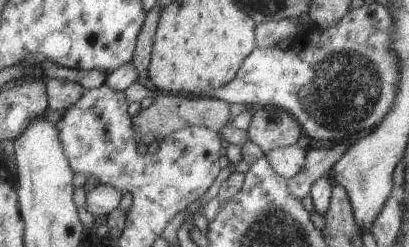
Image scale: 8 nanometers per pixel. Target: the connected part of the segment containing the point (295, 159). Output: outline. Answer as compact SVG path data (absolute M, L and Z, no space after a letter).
M295 144L271 149L264 156L273 171L283 178L290 179L303 168L306 161L306 151L303 146Z

